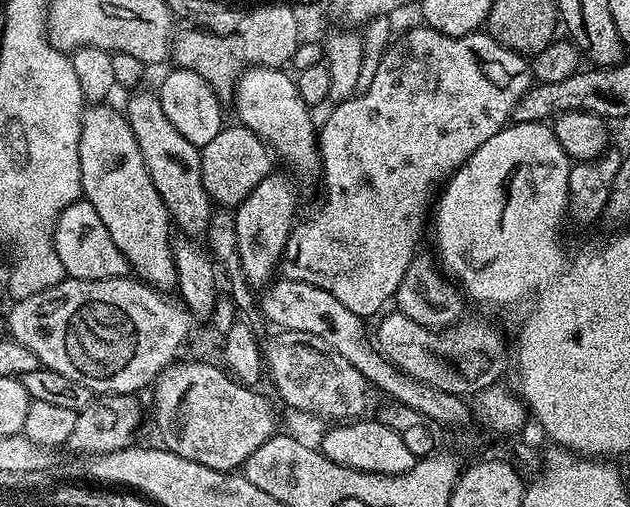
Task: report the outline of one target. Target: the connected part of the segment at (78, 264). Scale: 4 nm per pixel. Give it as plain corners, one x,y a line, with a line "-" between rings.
87,199
76,200
59,214
52,238
55,254
59,254
59,262
63,262
63,270
70,280
106,280
130,275
131,269
123,250
115,246
107,226
103,226
103,218
99,218
95,206
91,206

